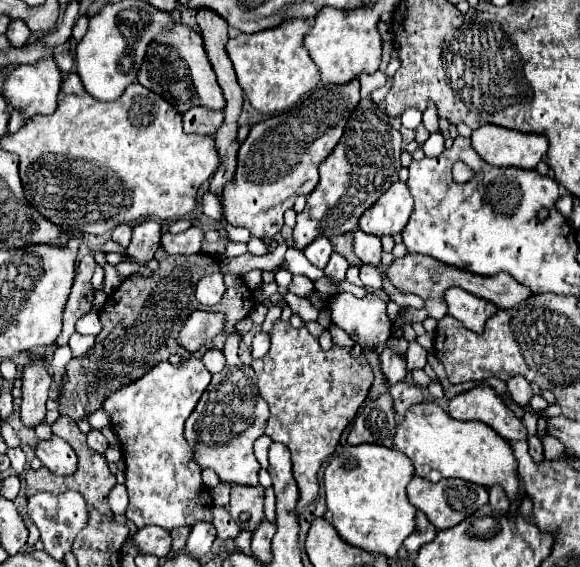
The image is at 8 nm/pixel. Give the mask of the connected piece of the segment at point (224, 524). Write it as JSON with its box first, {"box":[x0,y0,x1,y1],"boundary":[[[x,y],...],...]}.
{"box":[211,506,241,540],"boundary":[[[215,506],[211,512],[213,512],[213,526],[217,528],[217,538],[227,540],[227,538],[235,538],[241,532],[237,528],[237,524],[233,524],[233,518],[229,516],[229,512],[225,508]]]}

